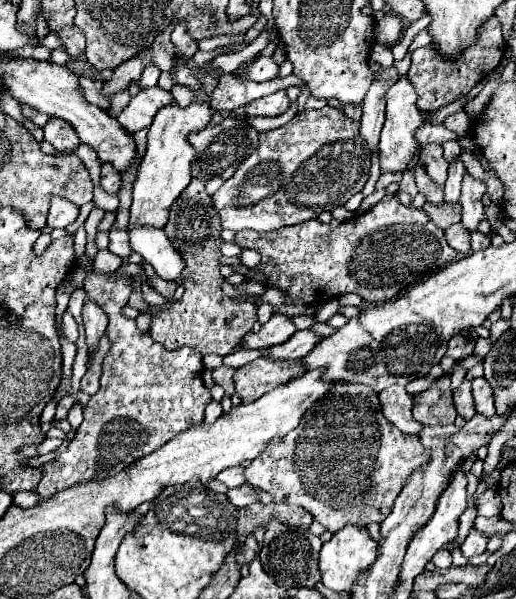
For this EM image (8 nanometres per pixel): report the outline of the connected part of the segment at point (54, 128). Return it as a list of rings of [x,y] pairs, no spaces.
[[[51,117],[51,121],[43,127],[43,132],[45,141],[49,141],[57,151],[71,151],[79,145],[79,139],[73,127],[57,117]]]

